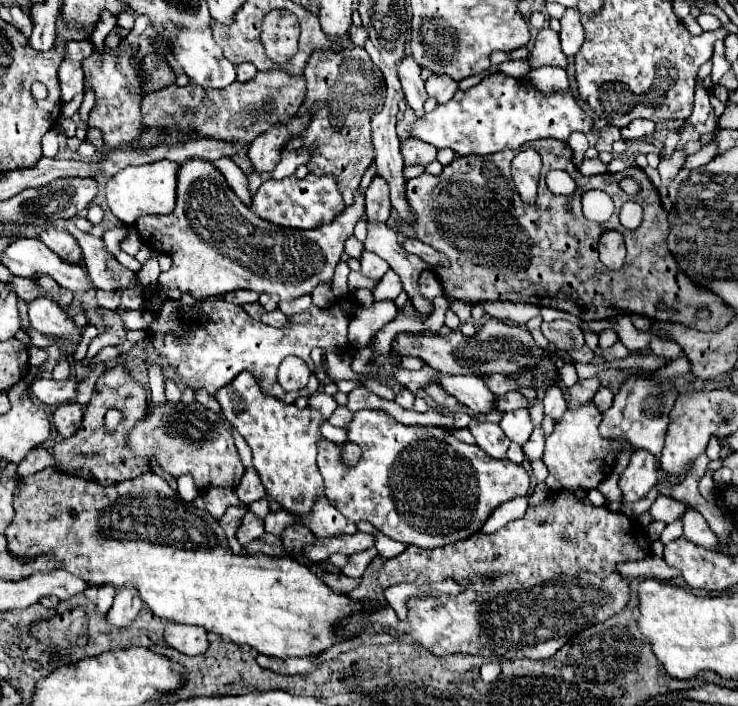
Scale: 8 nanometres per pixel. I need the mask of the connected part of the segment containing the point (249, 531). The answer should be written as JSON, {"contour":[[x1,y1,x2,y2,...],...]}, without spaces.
{"contour":[[248,510,242,524,240,524,240,528,238,528,238,534,236,534,238,542,248,544,252,540,258,540,262,534,264,534,264,520]]}

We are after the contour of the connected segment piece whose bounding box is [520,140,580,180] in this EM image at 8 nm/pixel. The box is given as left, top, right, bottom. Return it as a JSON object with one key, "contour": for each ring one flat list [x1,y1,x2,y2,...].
{"contour":[[538,140,538,142,528,142,520,150,532,148,540,154,542,158,542,180,548,174,548,170,566,170,572,178,578,178,580,172,572,164,572,152,570,146,564,142,554,142,554,140]]}

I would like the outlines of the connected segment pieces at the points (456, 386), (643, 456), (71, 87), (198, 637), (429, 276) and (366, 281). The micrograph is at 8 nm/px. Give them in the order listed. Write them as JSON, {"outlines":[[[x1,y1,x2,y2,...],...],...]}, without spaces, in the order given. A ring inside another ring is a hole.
{"outlines":[[[438,374,442,388,454,396,458,402,468,406,474,412,488,414,496,410,496,396,488,390,482,378,478,376,444,376]],[[636,448,630,456,628,468,620,476,620,488,622,488,622,502,638,502,648,494,652,486,656,486,658,480,666,478,668,474,662,470,658,458,650,454,648,450]],[[90,40,66,42,66,56,58,70,62,102,70,102,76,94,82,94,82,58,90,54,92,54]],[[170,622,166,626,166,642,174,650,186,654,186,656,198,656,202,650,208,650,208,632,200,626,188,626,188,624,174,624]],[[422,272,420,278,418,278,418,294,426,300,434,300,436,296,442,296,444,294,444,288,440,284,440,280,436,278,436,274,432,272]],[[351,271,348,276,348,288,350,291,357,291,361,288,373,290,377,283,378,281,373,281,360,272]]]}

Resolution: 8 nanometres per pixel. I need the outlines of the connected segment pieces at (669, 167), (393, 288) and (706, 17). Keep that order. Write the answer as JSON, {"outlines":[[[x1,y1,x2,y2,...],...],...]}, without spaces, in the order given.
{"outlines":[[[675,150,669,158,661,159,657,168,661,177,661,185,658,188,661,198,667,196,667,188,682,167,686,157,687,154,683,150]],[[390,268,384,278,380,280,380,284,374,288,374,300,394,300,402,290,402,282,398,278,398,274]],[[700,14,698,16,698,24,702,30,718,30,722,26,722,22,712,14]]]}

